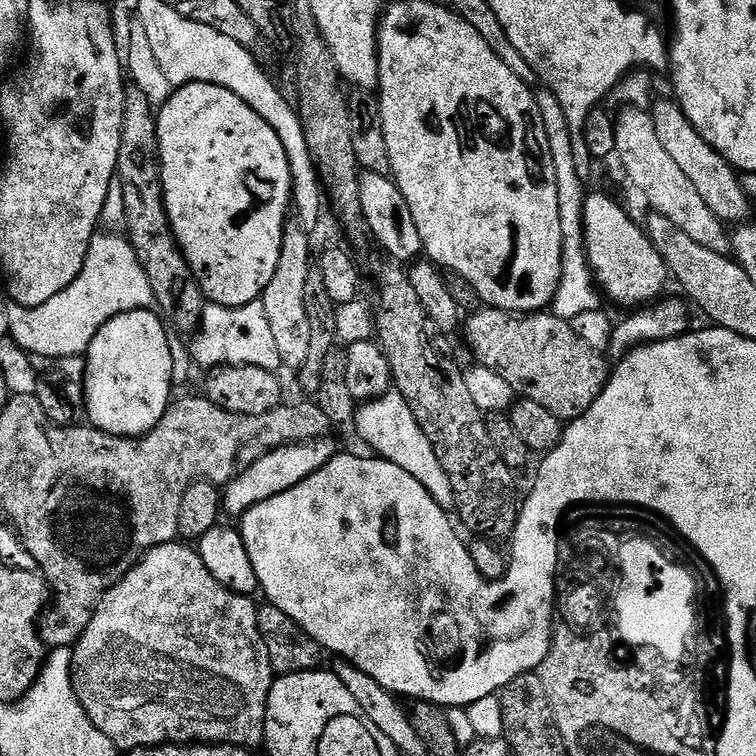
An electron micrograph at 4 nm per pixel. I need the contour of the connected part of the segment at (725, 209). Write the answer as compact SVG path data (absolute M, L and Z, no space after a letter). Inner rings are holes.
M657 99L650 108L650 115L654 122L654 134L658 134L666 154L670 154L674 163L686 173L686 178L690 178L690 183L698 189L698 194L706 202L706 206L710 206L710 210L714 210L714 214L719 220L723 220L725 225L736 226L747 221L751 217L748 215L752 212L753 201L744 191L737 169L729 164L726 157L720 156L706 138L697 134L690 118L686 118L675 99Z

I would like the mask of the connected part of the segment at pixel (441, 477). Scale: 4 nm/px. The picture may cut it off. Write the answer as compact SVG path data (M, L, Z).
M395 390L379 396L376 400L361 403L356 410L354 429L373 448L375 455L381 460L389 460L395 466L406 470L417 482L422 482L426 490L445 510L455 509L454 490L450 486L450 478L446 478L446 470L442 470L442 462L434 454L434 446L422 434L422 426L414 418L414 410L402 398L402 394Z

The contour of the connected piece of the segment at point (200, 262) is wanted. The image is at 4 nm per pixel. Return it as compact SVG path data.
M212 84L177 87L158 109L156 125L164 205L176 243L205 297L227 308L261 299L274 270L278 270L284 226L289 223L293 203L290 162L281 139L237 94Z

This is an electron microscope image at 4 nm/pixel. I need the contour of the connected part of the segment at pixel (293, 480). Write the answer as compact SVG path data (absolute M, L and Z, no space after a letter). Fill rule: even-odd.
M331 437L310 440L302 444L289 444L286 447L264 455L252 467L239 471L228 485L225 485L222 494L223 511L238 518L258 502L268 501L288 489L292 489L298 482L304 481L312 473L316 473L326 462L338 454L338 448Z

